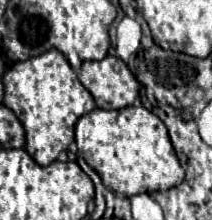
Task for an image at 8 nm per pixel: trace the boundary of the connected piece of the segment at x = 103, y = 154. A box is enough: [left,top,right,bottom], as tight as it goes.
[75,105,185,197]

